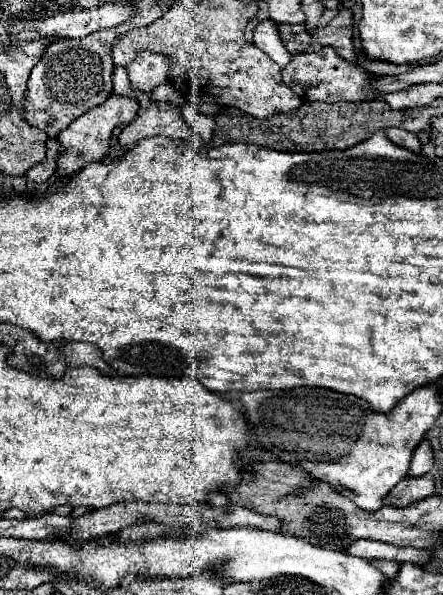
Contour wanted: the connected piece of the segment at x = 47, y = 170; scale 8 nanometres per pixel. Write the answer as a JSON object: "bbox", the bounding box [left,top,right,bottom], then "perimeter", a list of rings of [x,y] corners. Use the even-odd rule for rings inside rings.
{"bbox":[25,137,59,185],"perimeter":[[[53,137],[51,139],[47,139],[47,157],[45,157],[45,161],[41,161],[41,163],[37,163],[35,167],[31,167],[27,173],[25,173],[25,177],[29,179],[29,181],[33,181],[33,183],[37,183],[37,185],[43,185],[43,183],[47,183],[51,177],[53,177],[53,173],[57,171],[57,155],[59,155],[59,145],[57,145],[57,141],[53,141]]]}

